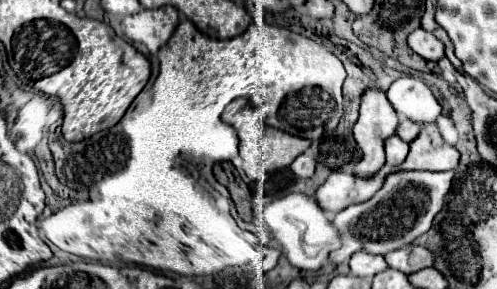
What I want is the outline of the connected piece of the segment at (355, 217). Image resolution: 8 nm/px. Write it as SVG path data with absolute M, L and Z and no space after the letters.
M398 171L388 175L382 189L370 201L350 205L334 217L334 225L338 231L342 231L342 247L330 253L330 261L340 265L356 251L386 255L388 251L410 245L430 229L432 219L444 205L444 197L450 191L452 179L454 171Z

